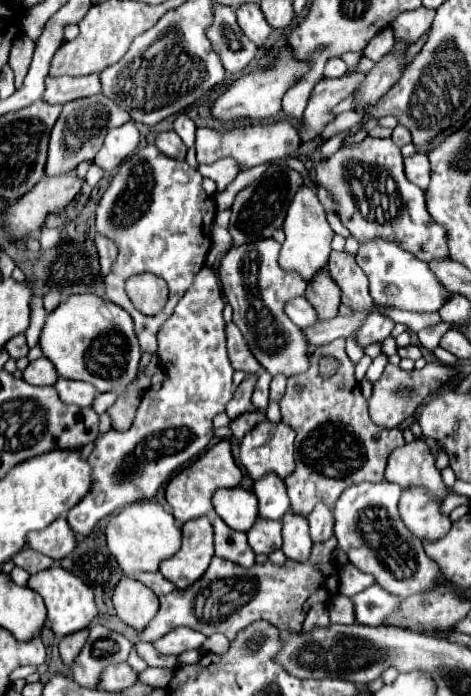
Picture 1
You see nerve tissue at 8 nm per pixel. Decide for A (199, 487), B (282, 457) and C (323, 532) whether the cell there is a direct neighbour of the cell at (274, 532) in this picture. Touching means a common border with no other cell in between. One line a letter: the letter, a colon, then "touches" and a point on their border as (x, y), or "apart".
A: apart
B: apart
C: apart

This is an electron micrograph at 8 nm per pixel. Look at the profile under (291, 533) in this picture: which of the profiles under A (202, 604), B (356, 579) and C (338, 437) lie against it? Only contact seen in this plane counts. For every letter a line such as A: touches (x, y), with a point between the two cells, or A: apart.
A: touches (303, 561)
B: apart
C: touches (297, 514)

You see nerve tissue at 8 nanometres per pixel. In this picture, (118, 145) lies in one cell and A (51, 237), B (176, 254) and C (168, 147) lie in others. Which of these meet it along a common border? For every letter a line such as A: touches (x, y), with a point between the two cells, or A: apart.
A: apart
B: touches (124, 160)
C: apart

